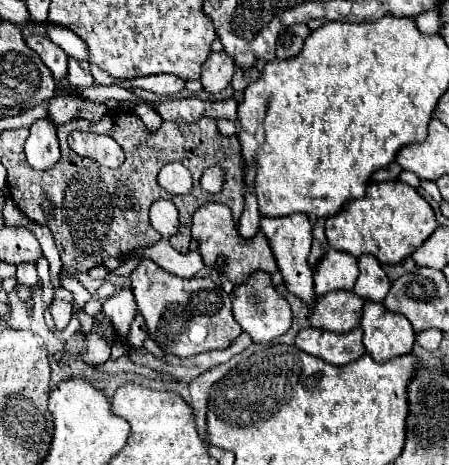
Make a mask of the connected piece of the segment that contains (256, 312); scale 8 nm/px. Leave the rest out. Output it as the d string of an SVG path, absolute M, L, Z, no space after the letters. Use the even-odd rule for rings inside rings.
M254 271L250 279L242 285L236 285L232 291L232 313L234 319L242 325L242 329L252 337L254 343L268 343L282 333L286 333L292 325L292 309L284 295L276 291L276 287L270 281L270 275L266 271ZM262 279L262 287L256 287L256 281Z

